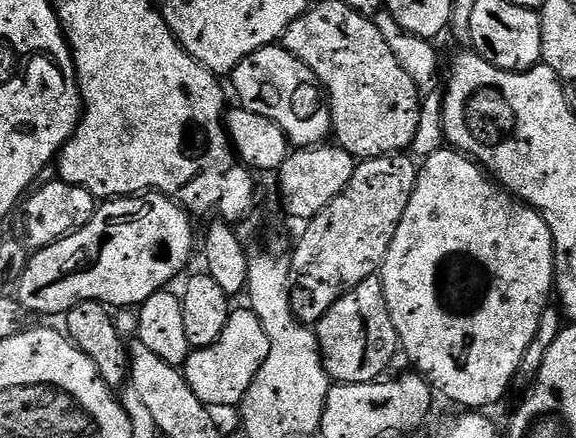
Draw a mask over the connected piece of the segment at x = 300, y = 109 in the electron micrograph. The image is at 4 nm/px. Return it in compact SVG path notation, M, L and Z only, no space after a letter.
M283 46L260 48L255 54L243 58L231 73L233 88L237 91L240 107L259 114L283 130L293 146L317 146L330 139L333 119L325 90L307 65L295 58Z

